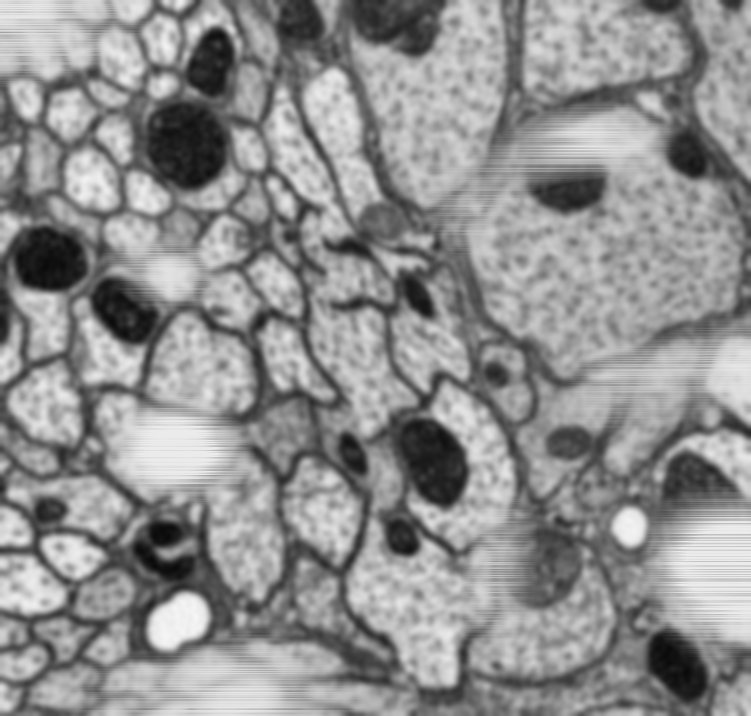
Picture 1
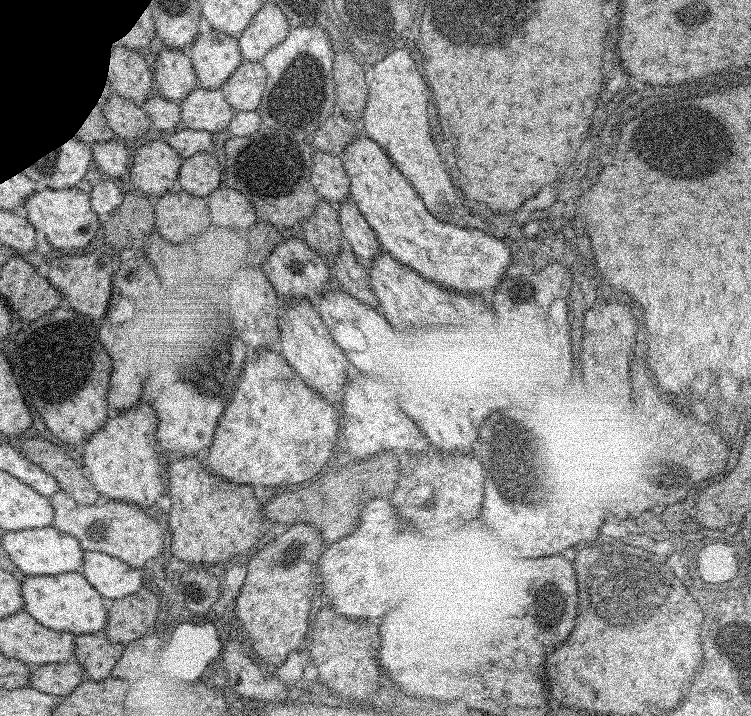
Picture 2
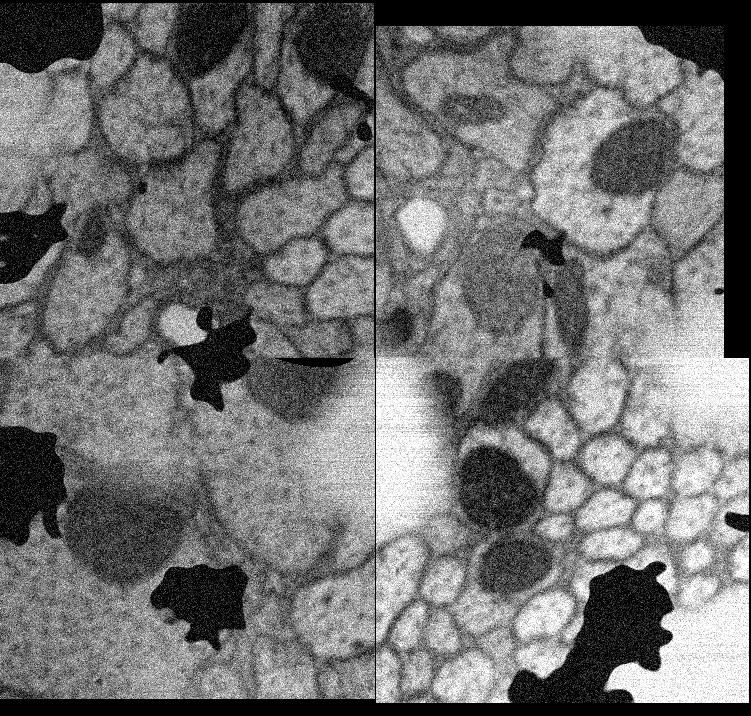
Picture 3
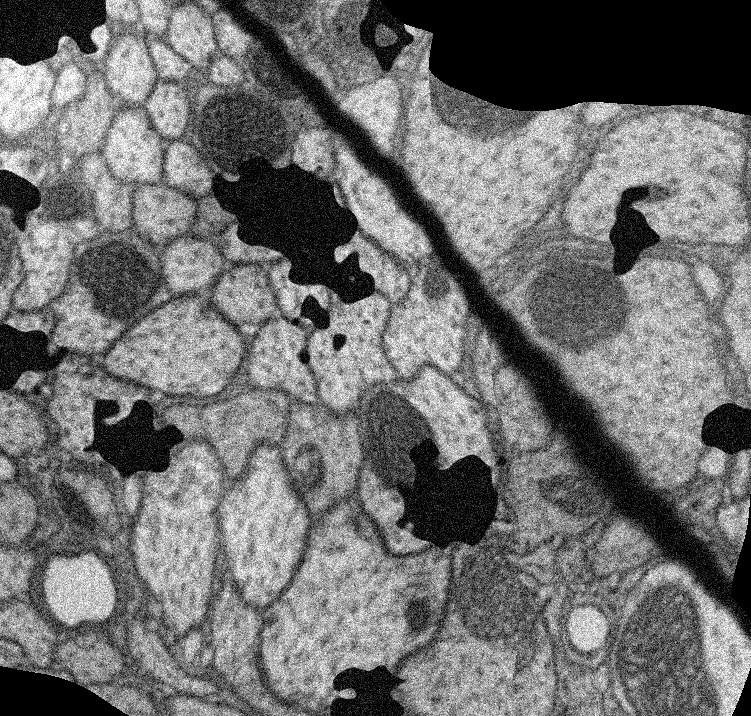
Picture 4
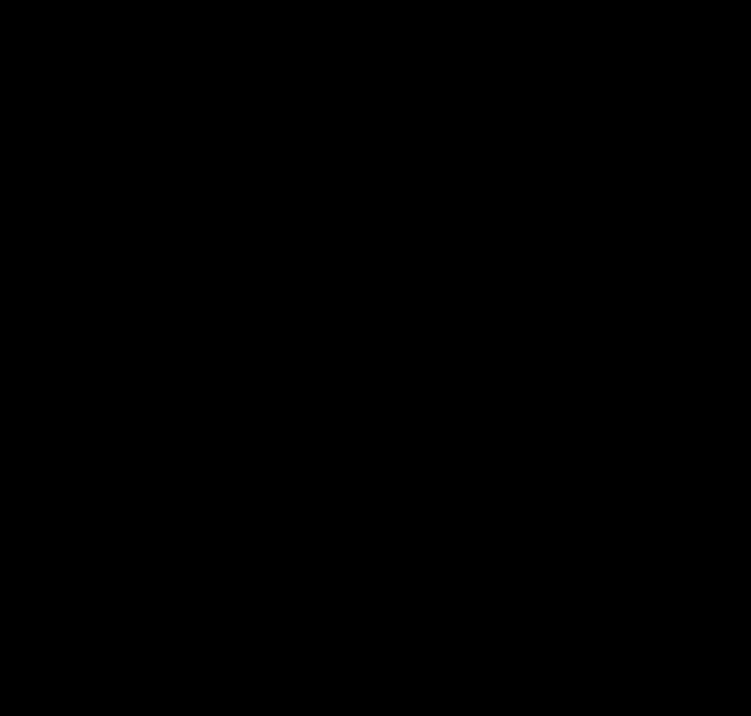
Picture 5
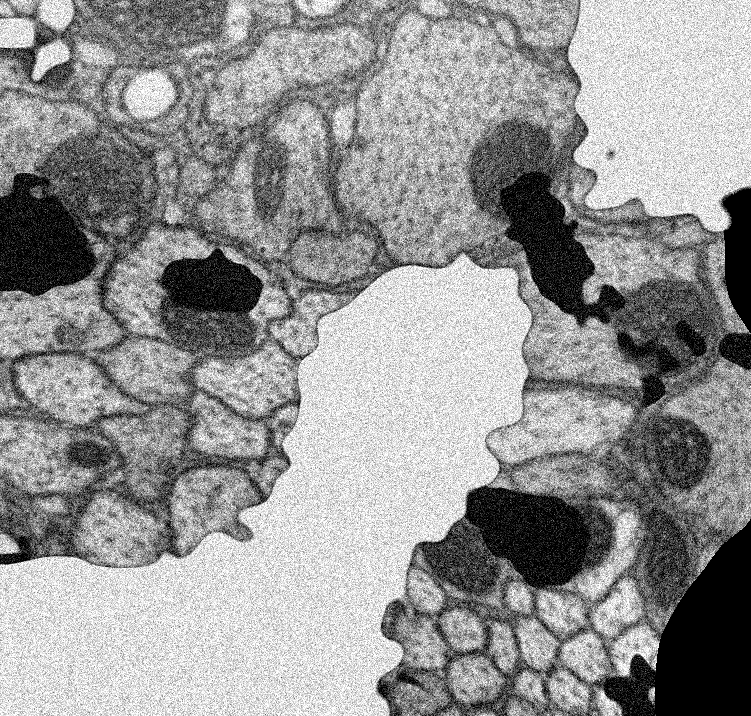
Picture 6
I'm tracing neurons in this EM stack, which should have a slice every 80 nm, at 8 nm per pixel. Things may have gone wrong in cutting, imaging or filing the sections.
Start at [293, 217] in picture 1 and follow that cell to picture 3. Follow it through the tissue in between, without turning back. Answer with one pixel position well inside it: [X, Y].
[406, 637]

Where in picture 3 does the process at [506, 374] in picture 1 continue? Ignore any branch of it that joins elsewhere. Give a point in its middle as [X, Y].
[545, 57]

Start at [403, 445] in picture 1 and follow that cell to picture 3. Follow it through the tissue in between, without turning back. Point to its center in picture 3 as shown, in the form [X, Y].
[607, 158]

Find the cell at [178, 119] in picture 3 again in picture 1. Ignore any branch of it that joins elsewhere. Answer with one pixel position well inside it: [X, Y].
[199, 369]

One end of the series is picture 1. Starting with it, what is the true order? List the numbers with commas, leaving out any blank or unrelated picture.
1, 4, 2, 6, 3

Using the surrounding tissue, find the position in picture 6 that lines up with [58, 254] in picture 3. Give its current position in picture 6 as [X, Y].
[58, 418]

